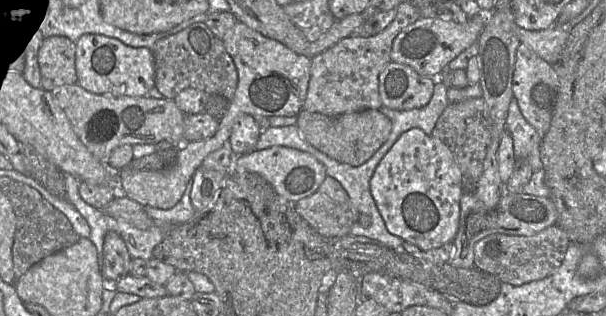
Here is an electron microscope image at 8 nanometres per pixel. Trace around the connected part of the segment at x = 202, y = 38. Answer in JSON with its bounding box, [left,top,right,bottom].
[152,23,238,101]

